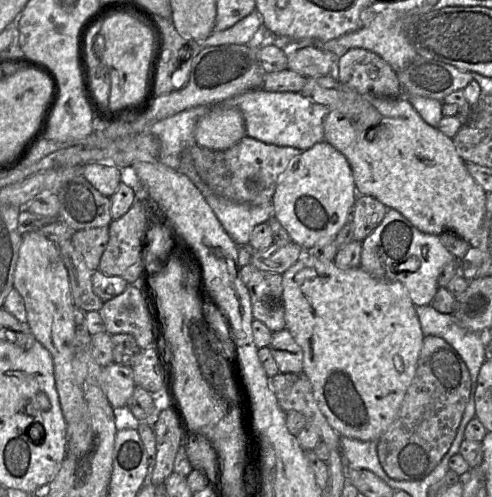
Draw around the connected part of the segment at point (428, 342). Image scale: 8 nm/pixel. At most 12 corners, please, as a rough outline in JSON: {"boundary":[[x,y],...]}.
{"boundary":[[425,336],[377,441],[390,478],[418,481],[456,436],[470,387],[457,351]]}

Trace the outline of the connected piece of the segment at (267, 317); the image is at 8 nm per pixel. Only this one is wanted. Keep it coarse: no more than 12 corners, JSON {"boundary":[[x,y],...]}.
{"boundary":[[239,269],[252,315],[271,332],[285,328],[282,274]]}

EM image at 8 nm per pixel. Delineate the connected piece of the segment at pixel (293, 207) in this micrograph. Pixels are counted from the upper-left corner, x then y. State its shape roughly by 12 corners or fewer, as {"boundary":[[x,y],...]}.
{"boundary":[[323,140],[289,162],[273,216],[307,250],[335,239],[357,188]]}

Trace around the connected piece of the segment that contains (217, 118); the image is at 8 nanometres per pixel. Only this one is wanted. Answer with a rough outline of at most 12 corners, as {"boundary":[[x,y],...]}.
{"boundary":[[211,109],[194,128],[196,144],[226,150],[245,137],[242,112]]}

